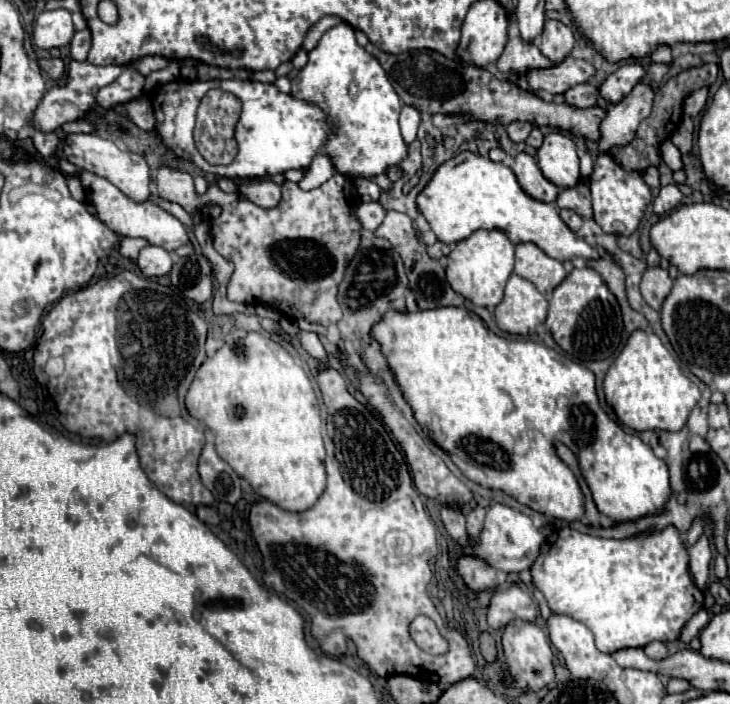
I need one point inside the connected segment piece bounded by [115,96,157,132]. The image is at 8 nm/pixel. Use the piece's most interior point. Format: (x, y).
(140, 111)

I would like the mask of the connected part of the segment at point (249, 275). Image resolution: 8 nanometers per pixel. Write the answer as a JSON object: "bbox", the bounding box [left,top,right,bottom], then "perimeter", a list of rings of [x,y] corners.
{"bbox":[157,166,361,326],"perimeter":[[[163,166],[157,172],[157,190],[159,190],[159,198],[175,202],[179,206],[183,206],[191,216],[197,216],[203,212],[203,208],[215,204],[221,208],[221,214],[213,220],[209,220],[211,224],[211,240],[213,240],[213,248],[229,262],[233,262],[235,270],[231,274],[231,280],[227,284],[227,298],[239,304],[277,304],[281,306],[283,314],[289,318],[303,318],[309,322],[317,322],[323,326],[329,326],[331,322],[339,322],[343,312],[341,306],[337,302],[337,288],[341,284],[341,280],[345,278],[345,268],[347,264],[353,260],[359,244],[361,244],[361,222],[355,216],[353,210],[353,202],[351,198],[351,190],[353,190],[353,182],[345,176],[333,176],[329,178],[323,186],[303,192],[297,184],[293,182],[283,182],[281,190],[283,190],[283,198],[275,208],[259,208],[257,204],[251,204],[251,200],[247,200],[243,194],[233,192],[227,194],[223,192],[217,184],[211,184],[209,190],[205,194],[197,194],[195,186],[193,186],[193,176],[189,172],[171,168],[171,166]]]}

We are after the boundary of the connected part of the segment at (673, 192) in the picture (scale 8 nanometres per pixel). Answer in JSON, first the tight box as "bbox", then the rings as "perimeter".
{"bbox":[653,184,683,214],"perimeter":[[[669,184],[669,186],[661,186],[661,190],[659,190],[659,196],[655,198],[655,202],[653,202],[653,212],[655,214],[667,214],[667,212],[671,212],[679,202],[681,202],[681,198],[683,198],[683,194],[679,192],[679,188],[675,186],[675,184]]]}

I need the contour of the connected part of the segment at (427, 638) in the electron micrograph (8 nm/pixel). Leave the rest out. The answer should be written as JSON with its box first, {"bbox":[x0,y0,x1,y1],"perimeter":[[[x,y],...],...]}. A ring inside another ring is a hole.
{"bbox":[409,616,449,654],"perimeter":[[[417,616],[411,624],[409,624],[409,634],[415,640],[415,644],[429,652],[429,654],[445,654],[449,650],[449,642],[439,634],[435,622],[427,616]]]}

